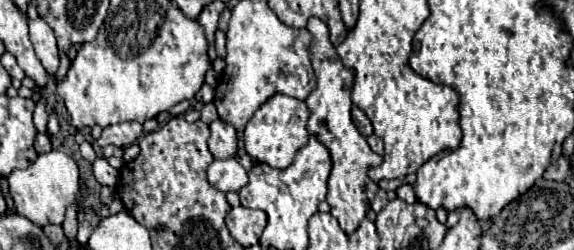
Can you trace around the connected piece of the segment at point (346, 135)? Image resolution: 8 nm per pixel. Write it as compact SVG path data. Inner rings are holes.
M312 16L308 20L308 30L314 36L312 46L310 46L310 60L312 60L312 68L316 74L316 88L306 98L306 106L310 110L308 130L310 134L316 134L320 142L330 150L332 172L328 178L326 202L330 204L332 208L330 212L340 222L342 230L346 234L352 234L364 220L366 212L370 210L370 202L374 200L378 192L378 184L372 182L372 178L368 178L368 168L380 166L382 158L370 150L366 138L358 132L358 128L354 126L350 118L350 110L352 110L350 94L352 94L352 84L354 84L354 70L346 68L340 62L340 56L336 54L336 48L330 42L328 26L320 18Z

